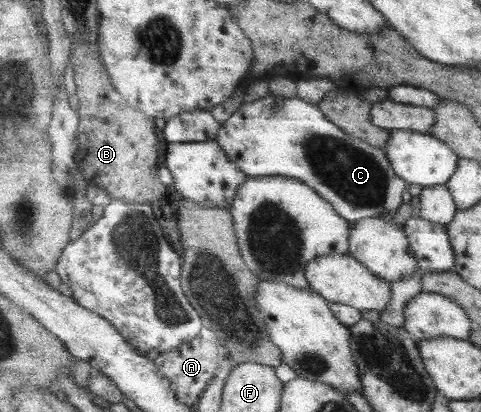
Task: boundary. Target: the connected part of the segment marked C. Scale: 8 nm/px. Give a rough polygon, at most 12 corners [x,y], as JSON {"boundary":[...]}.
{"boundary":[[267,93],[214,140],[248,177],[313,187],[351,223],[410,185],[321,108]]}

